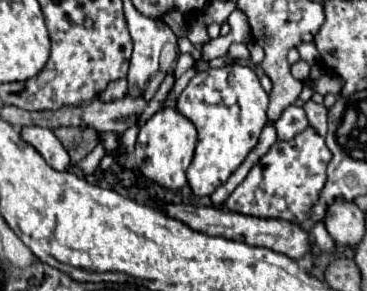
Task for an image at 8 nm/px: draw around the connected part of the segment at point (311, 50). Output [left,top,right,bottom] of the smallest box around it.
[298,42,320,65]

